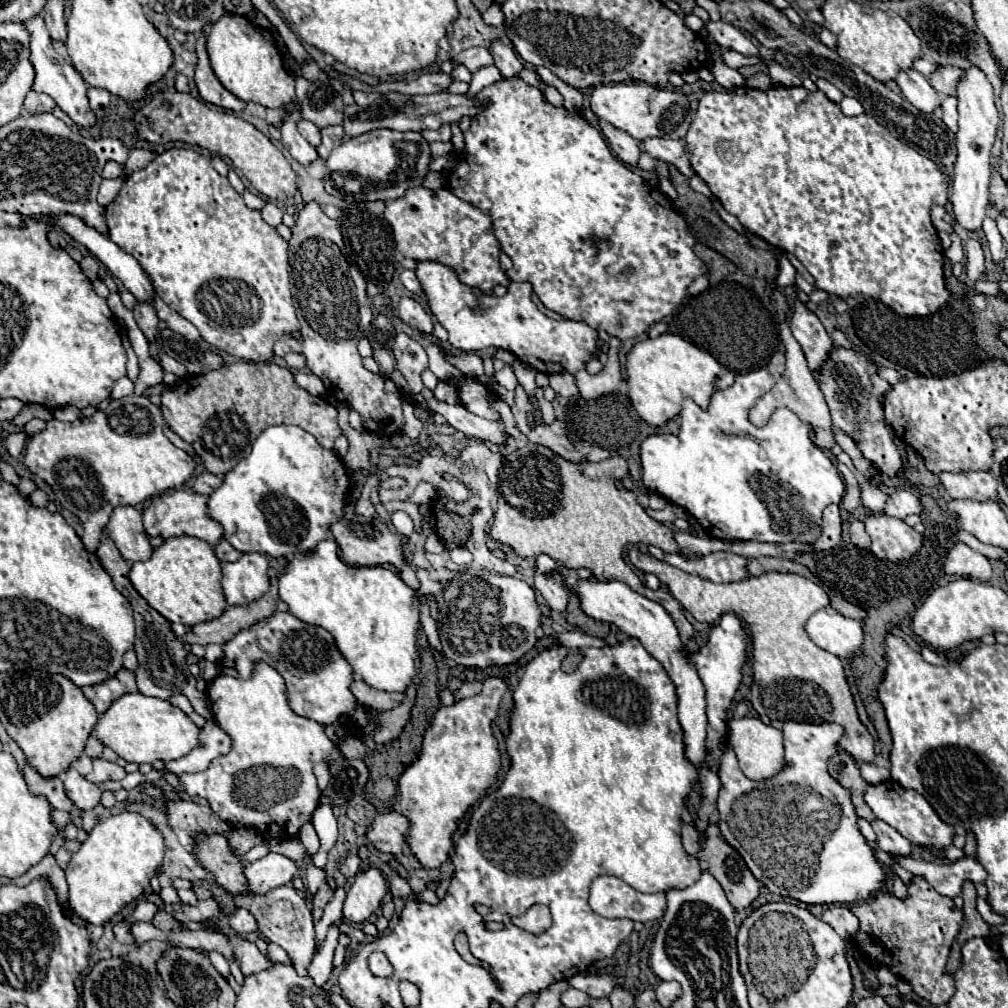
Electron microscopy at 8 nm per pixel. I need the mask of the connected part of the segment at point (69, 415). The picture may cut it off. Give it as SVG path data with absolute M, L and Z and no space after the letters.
M73 406L58 407L54 410L55 419L65 422L73 422L79 418L81 410Z

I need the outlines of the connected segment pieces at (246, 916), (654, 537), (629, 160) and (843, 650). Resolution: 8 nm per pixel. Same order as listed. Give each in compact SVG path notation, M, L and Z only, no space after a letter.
M237 909L233 915L229 915L229 925L237 935L245 935L245 933L257 931L255 917L251 917L251 913L247 909Z
M529 443L517 451L509 453L503 459L503 467L499 469L499 503L497 503L493 521L491 521L489 537L493 541L511 545L513 551L523 559L531 559L531 557L545 553L545 555L553 557L555 561L559 561L563 567L589 569L597 581L623 581L623 583L631 585L631 589L643 593L645 597L651 597L651 601L659 601L667 609L667 613L671 613L671 617L675 617L675 623L679 625L679 633L681 633L683 641L687 643L693 637L693 627L685 619L683 607L671 597L669 591L661 591L661 589L651 591L651 589L643 587L641 581L637 579L637 575L633 573L633 569L621 557L623 547L627 543L647 543L647 545L659 547L661 551L679 553L679 547L673 541L673 531L669 527L657 523L655 519L651 519L643 511L643 507L637 503L635 493L625 491L625 489L619 491L613 485L613 479L621 479L627 471L629 471L629 467L627 467L625 459L621 459L621 457L609 457L607 461L601 461L601 463L591 463L591 461L571 463L571 461L551 453L551 449L547 449L547 447Z
M599 121L599 123L601 123L601 131L605 133L605 137L607 137L611 149L615 151L615 155L617 155L623 163L627 163L627 165L631 165L631 167L637 167L639 155L641 155L639 143L637 143L631 135L627 135L627 133L623 133L623 131L619 131L619 129L611 129L611 125L607 125L605 121Z
M823 607L807 619L805 631L817 647L841 659L851 659L859 653L863 641L861 625L863 623L857 619L839 615L833 607Z

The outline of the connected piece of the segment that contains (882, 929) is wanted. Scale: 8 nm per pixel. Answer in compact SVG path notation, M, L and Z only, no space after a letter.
M913 875L911 883L907 885L907 891L909 893L907 893L905 899L899 899L891 891L879 891L875 895L875 899L871 899L869 903L863 903L859 907L851 907L851 913L855 913L855 917L859 919L859 931L853 935L853 941L869 957L871 963L875 963L877 967L887 967L887 969L893 971L895 977L907 981L921 1001L935 1003L935 1007L945 1005L955 993L953 975L945 973L945 961L947 961L951 943L961 929L963 913L953 905L953 901L949 897L939 895L919 875Z

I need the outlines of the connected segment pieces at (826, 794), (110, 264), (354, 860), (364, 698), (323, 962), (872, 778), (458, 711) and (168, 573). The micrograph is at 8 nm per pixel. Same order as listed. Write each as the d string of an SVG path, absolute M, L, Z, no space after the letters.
M785 721L783 725L783 745L785 745L785 765L779 775L763 781L747 779L739 765L735 751L729 743L723 745L723 755L719 759L719 779L721 791L717 799L719 811L719 831L725 843L729 843L745 861L749 871L757 881L761 881L771 893L791 897L809 905L829 905L829 903L853 903L867 899L873 891L881 889L885 883L885 871L873 857L873 847L865 841L857 827L857 815L851 805L847 789L843 789L829 773L827 759L837 751L837 741L843 735L841 725L835 723L795 723Z
M63 215L63 217L53 217L53 221L59 223L59 227L69 233L75 241L85 245L115 277L123 281L123 285L139 299L139 301L149 301L153 297L153 285L147 279L147 273L143 273L141 265L127 253L123 253L111 239L99 235L95 229L83 225L77 217Z
M353 855L353 857L347 857L343 863L339 863L339 869L343 875L347 877L353 877L361 871L361 857L359 855Z
M355 677L355 681L351 683L351 693L355 695L355 699L373 711L387 711L397 707L403 701L403 693L383 693L377 689L371 689L369 685L365 685L363 681L359 681L359 677Z
M341 923L331 925L322 947L308 967L308 975L315 985L322 987L330 978L333 969L334 951L337 946Z
M859 763L859 769L867 783L883 783L889 779L889 771L885 767L877 767L871 763Z
M491 677L483 683L483 689L479 695L457 701L451 707L441 705L437 709L437 713L433 715L429 729L425 731L423 747L421 747L417 761L413 761L399 777L399 791L401 791L399 809L411 823L411 829L407 835L407 847L409 847L411 855L425 869L439 869L441 867L441 863L447 859L449 849L453 847L451 837L453 837L459 821L463 819L465 811L495 781L495 775L497 775L499 765L501 765L501 757L499 757L497 741L493 737L493 731L491 731L491 721L497 717L497 707L499 707L499 701L501 701L505 691L507 691L507 685L501 679Z
M171 537L163 545L153 549L147 561L133 563L129 579L135 591L167 621L197 625L217 619L225 607L225 595L221 589L221 561L215 557L213 547L197 537Z

